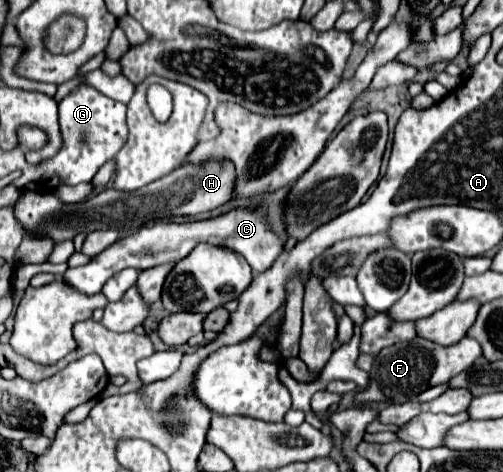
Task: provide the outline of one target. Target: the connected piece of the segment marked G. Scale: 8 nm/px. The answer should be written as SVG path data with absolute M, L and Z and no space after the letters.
M82 83L72 93L68 93L60 101L60 133L62 133L62 147L60 151L36 165L24 163L22 177L16 179L16 185L22 191L40 191L52 193L60 185L80 185L88 183L104 161L112 159L114 153L124 145L128 129L126 129L126 105L120 101L112 101L92 85Z

